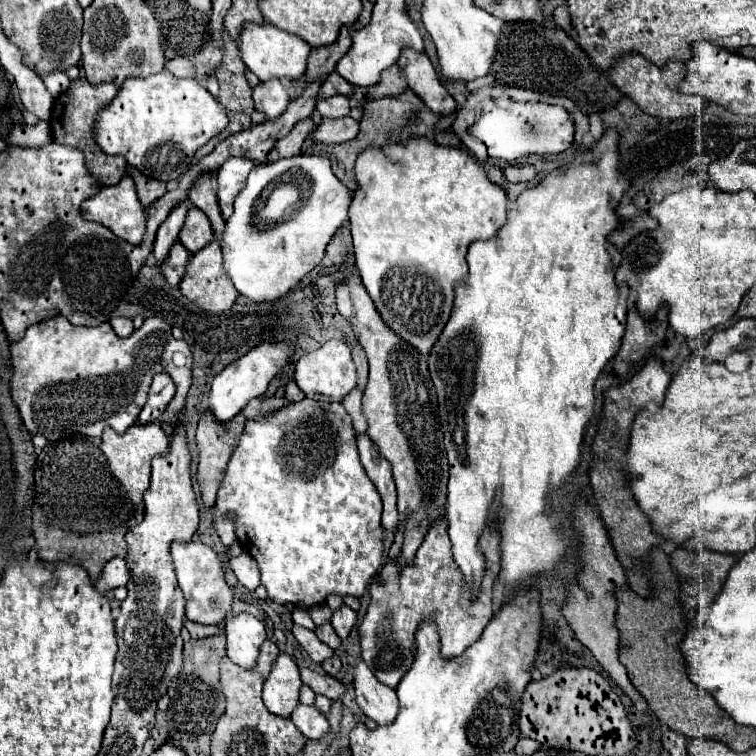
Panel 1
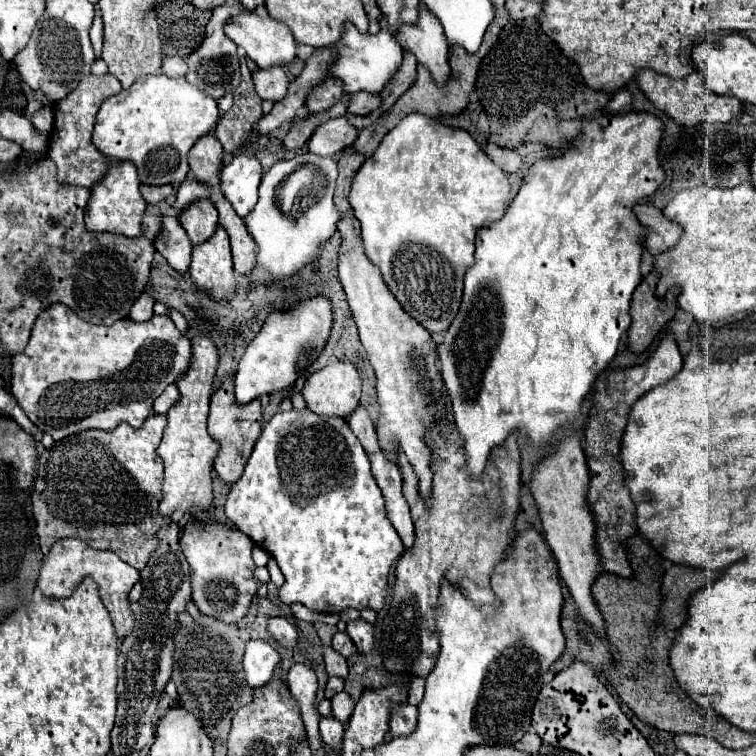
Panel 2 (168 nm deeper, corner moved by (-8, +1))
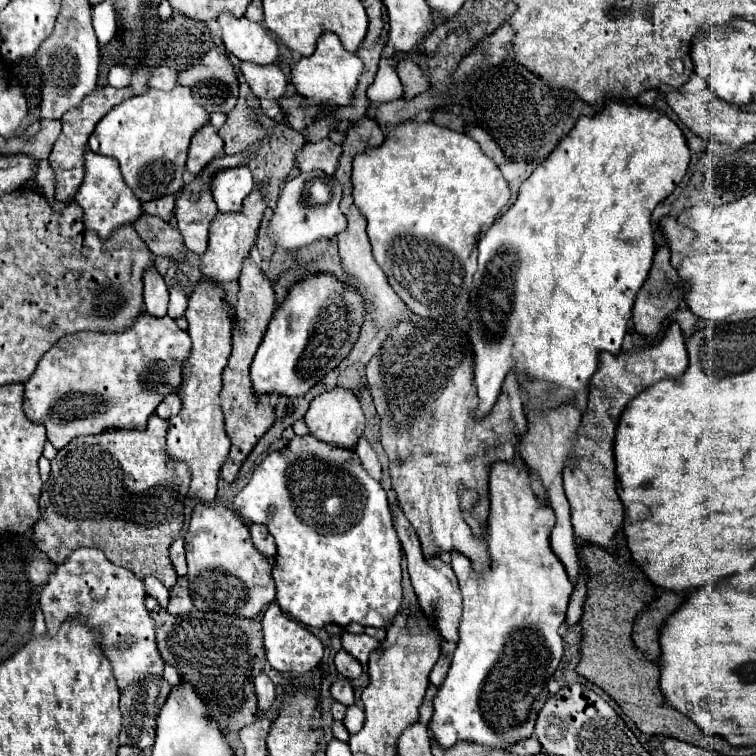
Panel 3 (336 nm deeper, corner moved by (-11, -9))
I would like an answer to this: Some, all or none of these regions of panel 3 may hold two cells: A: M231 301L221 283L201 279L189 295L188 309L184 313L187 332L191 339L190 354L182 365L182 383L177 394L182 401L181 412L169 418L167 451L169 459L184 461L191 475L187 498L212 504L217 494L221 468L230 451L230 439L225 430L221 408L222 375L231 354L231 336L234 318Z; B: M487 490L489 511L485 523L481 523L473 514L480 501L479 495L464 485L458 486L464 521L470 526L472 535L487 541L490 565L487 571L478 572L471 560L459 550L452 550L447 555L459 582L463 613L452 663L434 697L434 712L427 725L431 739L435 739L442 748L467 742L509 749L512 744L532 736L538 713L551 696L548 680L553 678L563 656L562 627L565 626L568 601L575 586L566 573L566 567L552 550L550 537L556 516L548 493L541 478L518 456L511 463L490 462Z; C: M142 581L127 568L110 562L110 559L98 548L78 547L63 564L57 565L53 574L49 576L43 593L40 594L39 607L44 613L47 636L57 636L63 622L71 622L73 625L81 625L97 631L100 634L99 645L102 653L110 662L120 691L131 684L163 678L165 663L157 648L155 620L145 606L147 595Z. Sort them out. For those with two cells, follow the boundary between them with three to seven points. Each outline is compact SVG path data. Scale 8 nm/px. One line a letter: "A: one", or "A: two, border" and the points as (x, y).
A: one
B: one
C: one

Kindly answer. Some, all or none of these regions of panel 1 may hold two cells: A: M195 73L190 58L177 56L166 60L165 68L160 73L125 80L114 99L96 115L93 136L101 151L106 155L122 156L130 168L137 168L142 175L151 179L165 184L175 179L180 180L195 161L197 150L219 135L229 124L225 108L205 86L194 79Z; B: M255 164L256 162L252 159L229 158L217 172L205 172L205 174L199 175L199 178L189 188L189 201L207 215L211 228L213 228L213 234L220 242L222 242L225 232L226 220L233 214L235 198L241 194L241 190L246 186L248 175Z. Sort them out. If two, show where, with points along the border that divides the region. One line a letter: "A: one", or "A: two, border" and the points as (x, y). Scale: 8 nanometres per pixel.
A: two, border (164, 69), (177, 77), (193, 78)
B: two, border (216, 172), (218, 207), (225, 220)

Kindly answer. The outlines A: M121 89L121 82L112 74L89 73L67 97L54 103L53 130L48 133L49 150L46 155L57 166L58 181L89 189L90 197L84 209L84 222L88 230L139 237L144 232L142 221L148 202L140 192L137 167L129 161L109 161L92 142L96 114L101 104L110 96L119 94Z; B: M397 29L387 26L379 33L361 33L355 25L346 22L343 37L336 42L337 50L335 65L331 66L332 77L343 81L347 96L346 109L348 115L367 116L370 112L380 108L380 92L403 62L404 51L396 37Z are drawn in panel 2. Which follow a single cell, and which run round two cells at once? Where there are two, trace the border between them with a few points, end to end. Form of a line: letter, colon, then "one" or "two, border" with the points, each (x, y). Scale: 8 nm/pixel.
A: two, border (112, 161), (106, 174), (89, 190)
B: two, border (378, 95), (376, 93), (359, 91), (347, 96)

